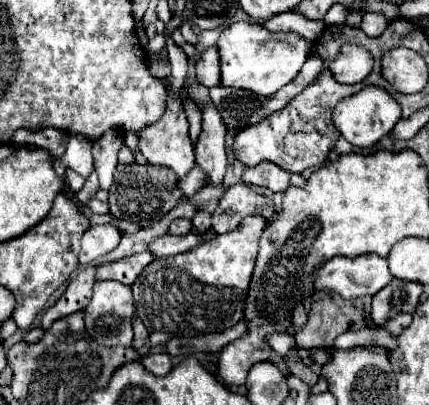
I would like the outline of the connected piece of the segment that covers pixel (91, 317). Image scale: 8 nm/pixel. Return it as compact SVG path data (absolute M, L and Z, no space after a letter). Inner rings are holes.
M99 280L93 286L93 298L85 310L85 328L93 340L103 346L129 346L133 342L131 316L135 312L135 302L131 288L115 280Z

